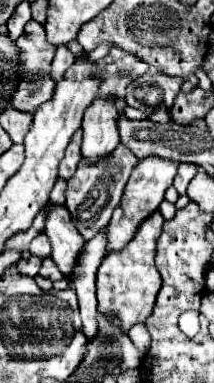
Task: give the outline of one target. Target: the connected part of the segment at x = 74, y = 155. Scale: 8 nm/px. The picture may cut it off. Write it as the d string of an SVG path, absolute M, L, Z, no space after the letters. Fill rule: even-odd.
M69 144L67 146L67 150L65 150L65 156L63 156L63 160L61 160L61 164L59 164L59 176L61 178L65 178L65 180L69 180L71 178L71 174L75 172L75 168L77 168L77 164L79 164L79 160L81 160L81 148L79 148L81 144Z

